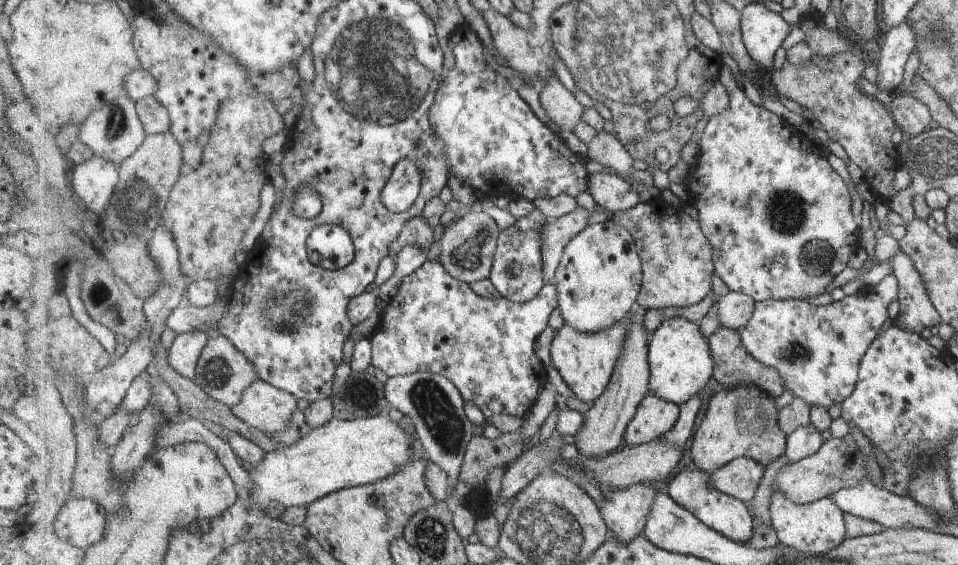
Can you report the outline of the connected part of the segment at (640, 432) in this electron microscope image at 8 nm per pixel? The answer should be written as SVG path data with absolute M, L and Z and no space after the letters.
M649 393L629 424L626 445L639 446L661 439L673 430L680 418L680 406Z

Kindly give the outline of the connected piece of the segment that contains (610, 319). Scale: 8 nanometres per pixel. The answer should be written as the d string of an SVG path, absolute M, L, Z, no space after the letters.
M611 219L589 226L565 248L554 279L564 324L583 334L597 334L625 321L638 303L643 278L636 241L627 227Z

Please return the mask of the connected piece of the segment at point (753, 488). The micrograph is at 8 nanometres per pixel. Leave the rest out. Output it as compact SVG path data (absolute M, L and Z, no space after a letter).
M741 458L731 462L725 468L711 474L711 488L739 498L750 504L763 480L766 467L749 458Z

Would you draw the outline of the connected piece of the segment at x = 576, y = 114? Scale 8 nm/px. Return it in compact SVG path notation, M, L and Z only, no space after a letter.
M555 74L547 80L545 88L540 91L540 96L549 119L561 130L573 131L575 126L582 122L585 106Z

